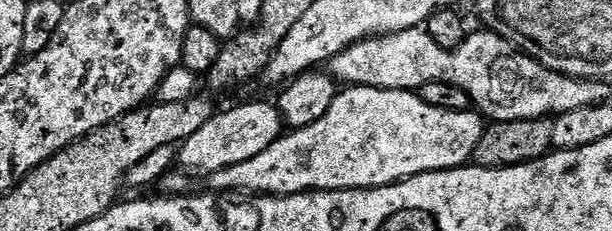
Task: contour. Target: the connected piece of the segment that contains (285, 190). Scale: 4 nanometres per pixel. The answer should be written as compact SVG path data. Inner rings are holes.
M354 85L338 92L335 103L331 103L323 119L315 119L315 123L307 127L286 132L275 143L271 143L267 151L259 151L259 155L243 159L243 163L235 163L212 174L212 188L217 191L240 191L274 197L290 197L296 193L326 189L378 189L384 185L394 185L396 181L405 181L409 177L444 169L459 169L462 165L470 164L486 128L482 114L477 111L440 109L407 89Z

